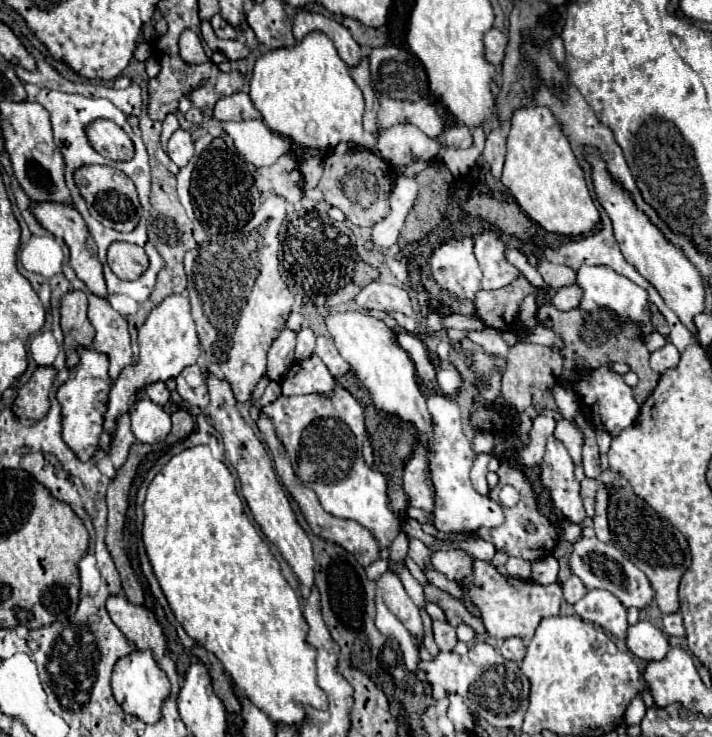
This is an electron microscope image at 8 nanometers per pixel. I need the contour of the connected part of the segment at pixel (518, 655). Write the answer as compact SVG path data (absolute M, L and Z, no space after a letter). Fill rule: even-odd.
M519 637L505 639L503 645L501 645L501 653L503 653L505 659L521 663L523 657L525 657L525 643L523 643L523 639L519 639Z

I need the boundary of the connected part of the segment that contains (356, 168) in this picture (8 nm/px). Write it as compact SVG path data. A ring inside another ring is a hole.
M365 149L365 151L347 151L343 155L331 153L329 157L325 157L323 179L319 183L319 189L325 193L327 201L333 207L339 207L347 215L347 221L359 227L373 227L390 211L389 193L393 183L395 183L393 167L387 165L373 151Z

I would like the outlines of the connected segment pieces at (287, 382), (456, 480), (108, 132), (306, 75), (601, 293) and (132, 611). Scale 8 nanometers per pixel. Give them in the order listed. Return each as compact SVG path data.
M311 355L307 361L295 361L291 365L281 381L281 389L285 397L309 393L315 393L319 397L331 397L337 389L337 379L329 373L319 357Z
M433 395L427 399L429 413L435 423L435 443L429 457L431 481L435 485L435 527L439 531L455 533L475 533L479 527L499 527L503 523L501 505L485 495L479 495L471 481L469 471L475 461L475 451L461 429L461 411L457 403L445 395Z
M99 119L87 127L87 137L97 153L113 161L129 161L135 155L131 137L113 121Z
M311 31L293 47L271 49L257 57L251 75L249 97L269 129L289 137L305 149L331 149L341 141L363 143L363 93L349 75L333 41Z
M581 265L577 269L577 285L583 289L583 301L581 301L579 309L593 311L597 307L607 307L623 321L637 319L641 323L641 333L643 335L653 331L651 321L649 321L649 297L647 297L647 291L643 287L635 285L633 281L629 281L627 277L615 273L611 267L605 267L605 265L591 265L591 267Z
M109 595L107 611L113 623L125 633L131 643L137 645L137 649L151 649L157 659L165 655L167 641L153 611L145 609L143 605L131 605L125 597L119 595Z

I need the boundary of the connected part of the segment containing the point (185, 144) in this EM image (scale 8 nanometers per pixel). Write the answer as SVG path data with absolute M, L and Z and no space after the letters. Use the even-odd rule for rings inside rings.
M177 129L169 143L167 143L167 155L171 157L171 161L177 167L185 167L189 163L189 159L193 157L193 139L191 133L185 129Z

